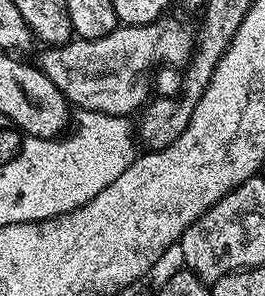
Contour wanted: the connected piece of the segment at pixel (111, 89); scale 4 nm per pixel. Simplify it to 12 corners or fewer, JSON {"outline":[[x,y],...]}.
{"outline":[[162,18],[48,46],[74,108],[132,116],[149,73],[181,69],[194,32]]}

